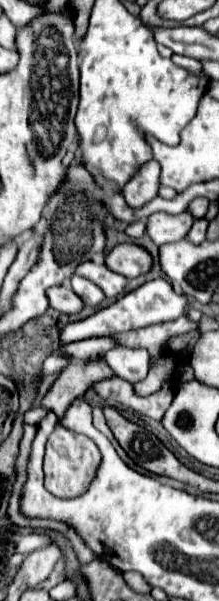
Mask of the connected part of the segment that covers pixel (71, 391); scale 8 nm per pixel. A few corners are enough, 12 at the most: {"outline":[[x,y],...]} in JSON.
{"outline":[[73,361],[40,406],[61,421],[69,405],[114,374],[105,361]]}

